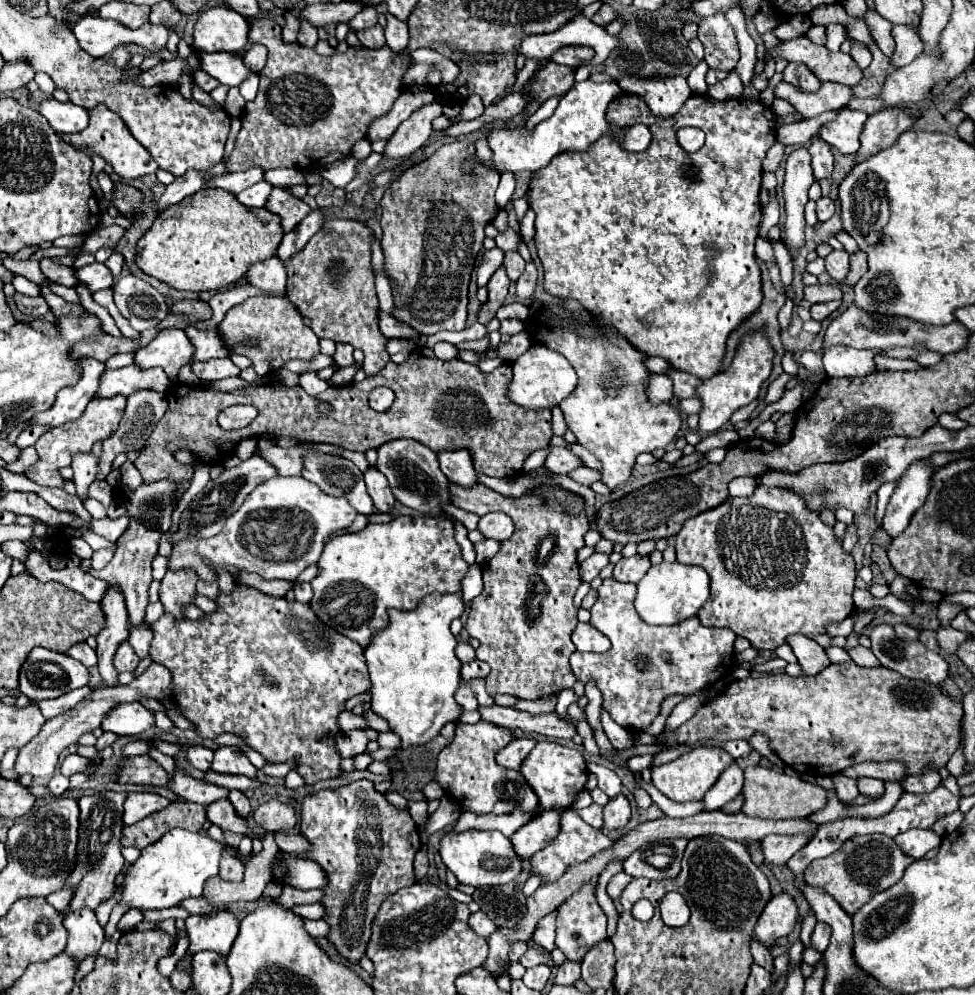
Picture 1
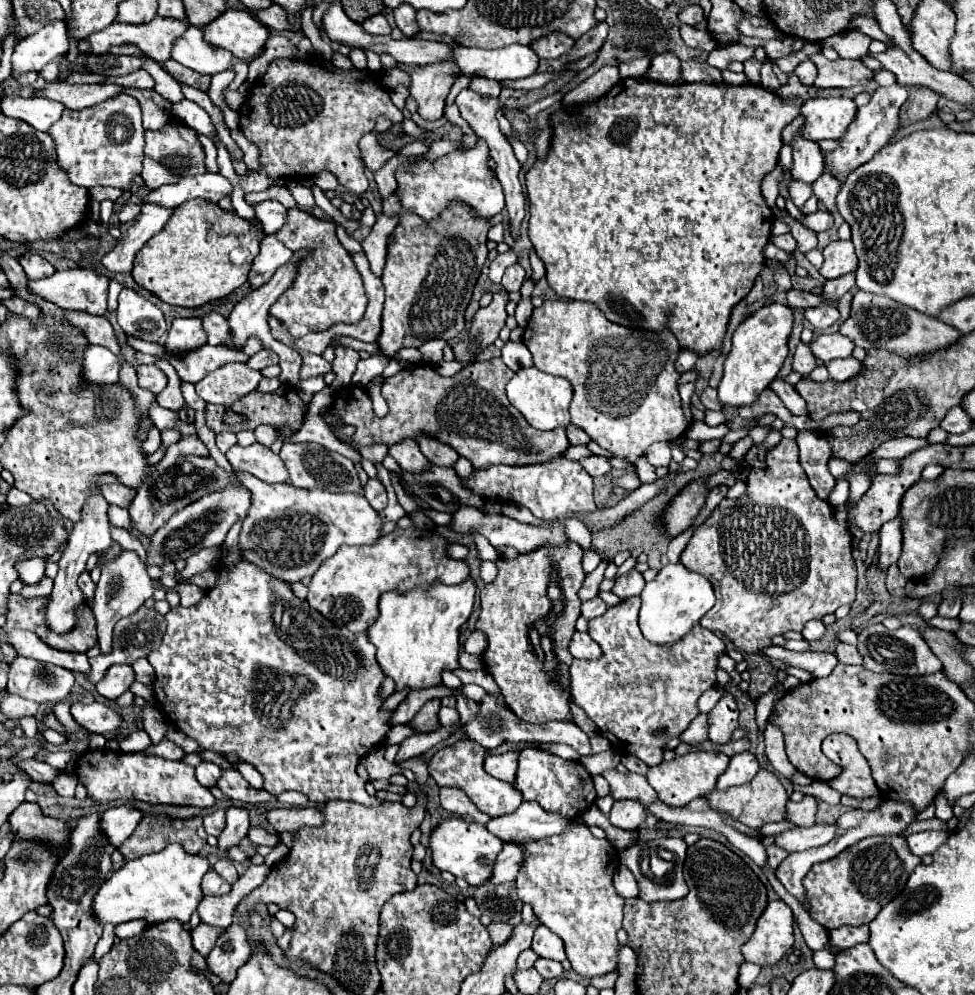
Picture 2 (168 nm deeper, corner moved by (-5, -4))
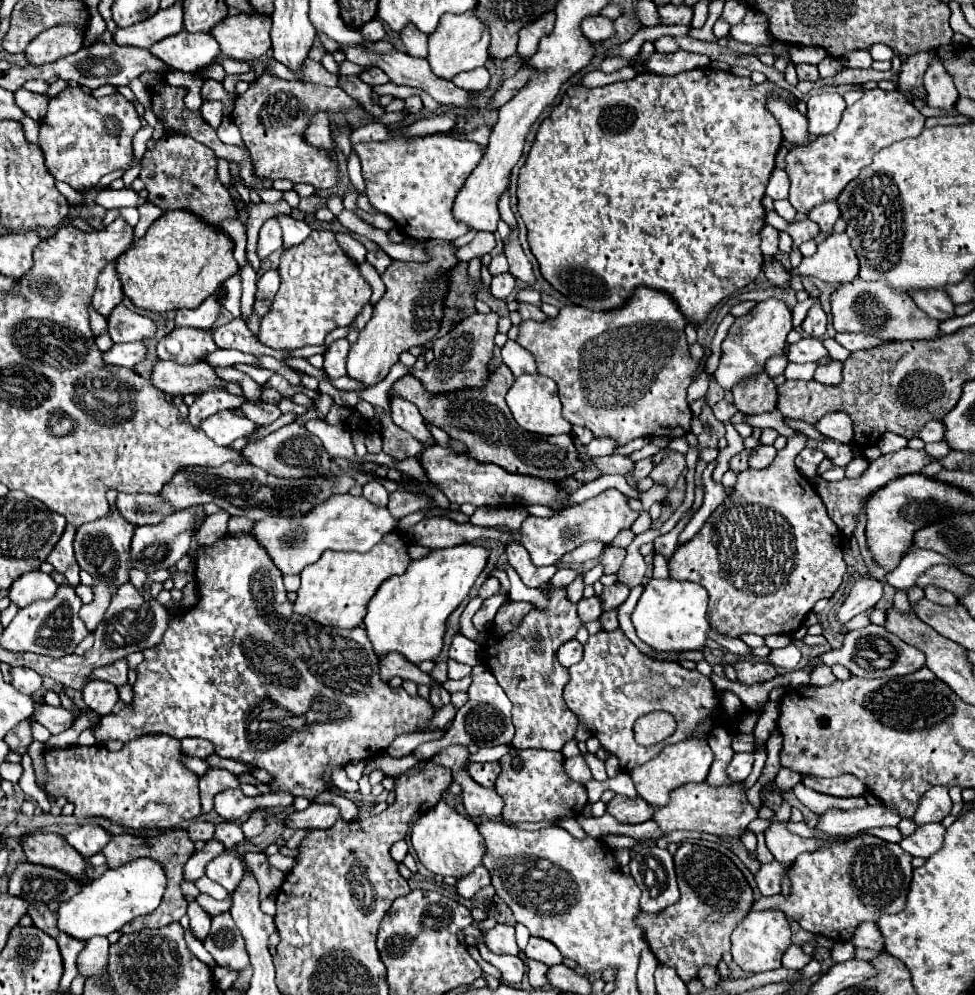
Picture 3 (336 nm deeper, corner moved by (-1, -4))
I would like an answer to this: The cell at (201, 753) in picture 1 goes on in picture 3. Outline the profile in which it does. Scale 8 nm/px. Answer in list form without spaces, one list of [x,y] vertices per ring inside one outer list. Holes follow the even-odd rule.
[[[210,769],[204,777],[200,777],[200,799],[202,813],[210,813],[214,807],[214,795],[224,789],[236,789],[238,777],[226,769]]]

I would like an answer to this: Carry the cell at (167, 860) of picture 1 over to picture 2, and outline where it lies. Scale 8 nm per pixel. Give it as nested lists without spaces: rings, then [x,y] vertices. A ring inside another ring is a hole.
[[[170,843],[158,853],[150,853],[150,855],[142,855],[138,859],[126,861],[118,871],[114,871],[106,881],[106,885],[102,885],[102,889],[98,891],[98,897],[94,897],[94,915],[98,915],[100,921],[110,921],[114,925],[120,925],[132,919],[144,919],[148,925],[164,923],[170,919],[188,923],[190,915],[196,911],[198,903],[204,897],[200,883],[202,883],[202,877],[208,873],[208,869],[210,869],[208,857],[192,855],[180,843]]]

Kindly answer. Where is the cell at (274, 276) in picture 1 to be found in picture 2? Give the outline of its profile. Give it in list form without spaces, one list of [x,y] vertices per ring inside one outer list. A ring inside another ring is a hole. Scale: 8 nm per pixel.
[[[268,235],[264,241],[262,241],[262,251],[258,255],[258,259],[254,259],[252,263],[252,269],[248,273],[248,283],[250,287],[260,287],[264,283],[268,283],[274,275],[274,271],[288,263],[290,257],[294,253],[290,249],[286,249],[282,243],[278,243],[276,237]]]

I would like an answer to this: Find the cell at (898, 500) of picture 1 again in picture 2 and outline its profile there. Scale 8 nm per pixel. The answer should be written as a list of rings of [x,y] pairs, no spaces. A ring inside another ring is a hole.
[[[896,515],[894,519],[886,521],[880,531],[880,559],[878,567],[888,569],[892,563],[898,561],[902,553],[902,517]]]

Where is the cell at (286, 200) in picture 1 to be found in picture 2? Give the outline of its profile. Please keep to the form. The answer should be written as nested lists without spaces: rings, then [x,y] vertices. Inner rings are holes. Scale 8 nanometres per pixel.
[[[288,209],[286,225],[280,227],[276,239],[284,243],[292,251],[300,249],[314,249],[308,257],[302,259],[298,277],[294,287],[286,289],[280,299],[270,307],[270,313],[286,327],[290,327],[290,335],[306,335],[310,331],[326,331],[336,323],[358,323],[366,311],[366,293],[362,285],[362,277],[352,261],[352,255],[340,245],[336,239],[336,225],[324,219],[314,217],[302,209]]]

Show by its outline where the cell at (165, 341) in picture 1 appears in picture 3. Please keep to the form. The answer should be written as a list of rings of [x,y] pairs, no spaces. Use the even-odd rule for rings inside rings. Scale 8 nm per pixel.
[[[210,295],[210,299],[206,299],[196,309],[178,309],[176,311],[176,325],[178,327],[210,329],[212,323],[218,319],[220,309],[222,309],[222,305],[218,301],[218,295]]]

